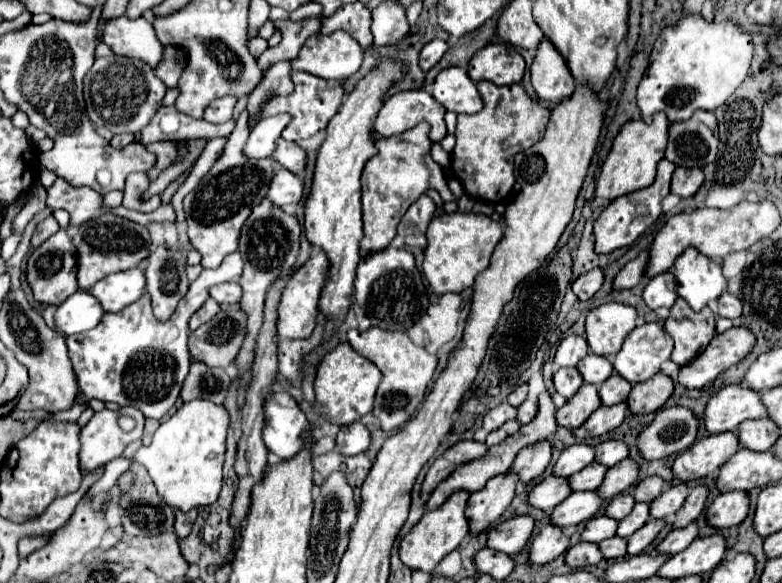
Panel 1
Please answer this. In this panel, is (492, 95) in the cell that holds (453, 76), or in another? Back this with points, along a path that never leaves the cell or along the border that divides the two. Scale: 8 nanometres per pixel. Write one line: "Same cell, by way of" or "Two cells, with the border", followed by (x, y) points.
Two cells, with the border (458, 114), (475, 114), (481, 111), (481, 109), (483, 108), (484, 103), (481, 94), (477, 89), (476, 84)

